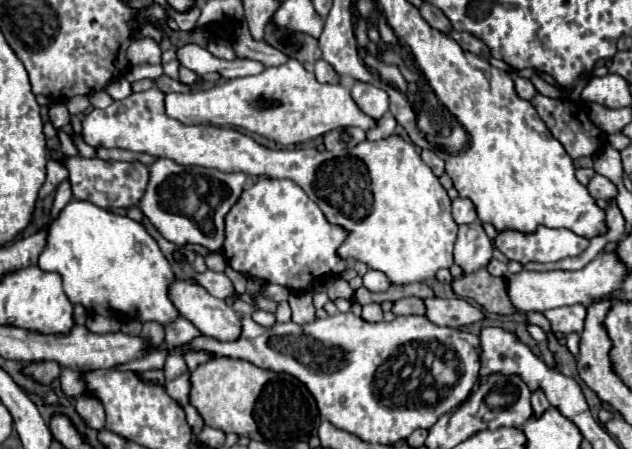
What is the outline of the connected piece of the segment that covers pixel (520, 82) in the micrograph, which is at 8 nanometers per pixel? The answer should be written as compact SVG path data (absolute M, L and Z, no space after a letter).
M518 76L514 78L514 90L522 100L530 100L536 94L536 88L532 86L532 82L526 78L518 78Z

